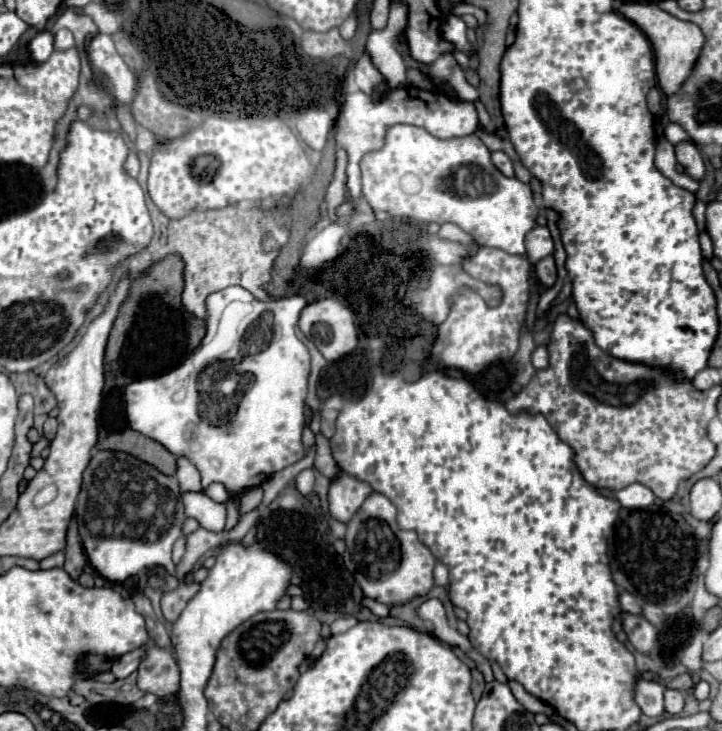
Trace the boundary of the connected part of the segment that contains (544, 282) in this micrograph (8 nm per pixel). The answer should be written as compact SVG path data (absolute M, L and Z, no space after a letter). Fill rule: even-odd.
M547 256L547 258L539 260L535 264L535 274L537 274L537 280L539 280L541 288L551 288L557 280L557 268L555 268L553 256Z

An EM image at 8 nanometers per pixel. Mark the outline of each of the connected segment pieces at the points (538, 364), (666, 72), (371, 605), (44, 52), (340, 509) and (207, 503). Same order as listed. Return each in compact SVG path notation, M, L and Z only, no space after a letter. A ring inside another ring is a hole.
M539 346L535 352L533 352L533 366L537 368L537 370L541 370L541 368L547 368L547 364L549 364L549 356L547 356L547 348L545 346Z
M624 2L619 6L618 12L645 32L645 36L649 38L649 42L655 50L655 70L657 70L659 88L667 96L675 94L681 88L681 84L687 80L687 76L691 74L691 70L699 58L699 52L705 44L705 36L703 36L701 28L695 26L693 22L685 22L685 20L671 16L669 12L661 10L657 4L653 3Z
M363 598L363 600L361 600L361 606L369 608L369 610L371 610L373 614L377 614L377 616L389 616L389 608L387 608L385 604L377 602L377 600L371 600L371 598Z
M49 30L41 32L39 36L35 36L35 38L33 38L33 42L29 44L33 58L35 58L35 60L39 60L39 62L47 60L47 58L51 56L51 52L55 50L53 40L55 40L55 36L53 36L53 32L49 32Z
M339 470L329 486L329 514L335 520L349 522L371 492L369 484Z
M185 492L183 494L185 516L195 518L203 528L211 532L223 532L227 510L223 504L213 502L209 496L201 492Z

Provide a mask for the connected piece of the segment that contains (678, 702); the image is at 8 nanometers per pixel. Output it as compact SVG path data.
M665 690L665 712L679 714L685 706L685 692L681 690Z

